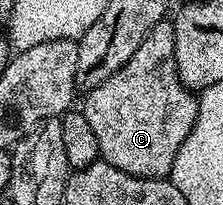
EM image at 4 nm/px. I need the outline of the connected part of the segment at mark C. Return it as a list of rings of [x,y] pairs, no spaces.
[[[166,18],[151,26],[147,38],[139,42],[139,50],[135,50],[135,54],[127,58],[125,65],[115,70],[111,78],[99,82],[99,86],[88,89],[84,95],[83,111],[99,142],[100,159],[132,176],[152,180],[168,177],[175,162],[175,154],[179,154],[179,146],[183,146],[187,134],[191,134],[191,126],[195,126],[198,102],[198,97],[179,78],[172,19]]]

